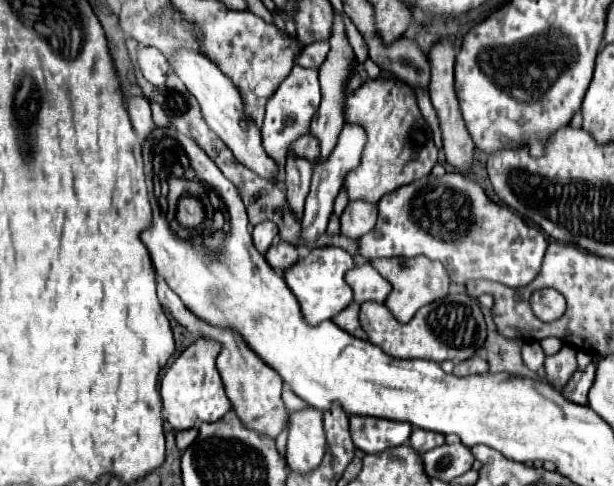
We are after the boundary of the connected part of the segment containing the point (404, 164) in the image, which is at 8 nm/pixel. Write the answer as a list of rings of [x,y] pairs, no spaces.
[[[396,78],[366,80],[346,98],[346,122],[358,122],[366,128],[368,142],[358,168],[346,174],[344,184],[350,200],[378,202],[384,194],[426,176],[438,162],[438,148],[424,116],[420,114],[412,86]]]

